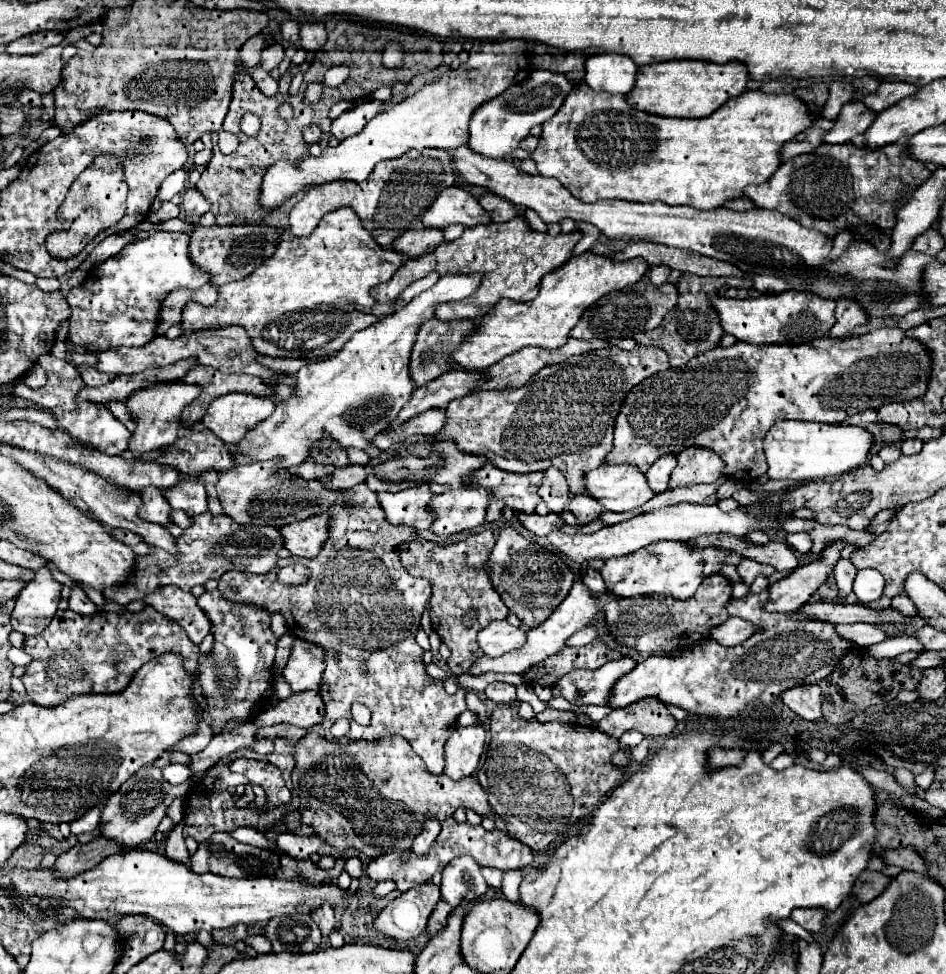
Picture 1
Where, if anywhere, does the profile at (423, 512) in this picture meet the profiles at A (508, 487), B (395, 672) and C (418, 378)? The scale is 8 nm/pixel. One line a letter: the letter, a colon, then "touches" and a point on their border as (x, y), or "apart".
A: apart
B: touches (388, 520)
C: apart

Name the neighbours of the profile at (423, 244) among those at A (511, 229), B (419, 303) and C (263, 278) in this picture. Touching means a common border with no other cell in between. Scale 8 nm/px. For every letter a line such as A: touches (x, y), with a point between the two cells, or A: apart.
A: touches (425, 252)
B: apart
C: touches (398, 251)

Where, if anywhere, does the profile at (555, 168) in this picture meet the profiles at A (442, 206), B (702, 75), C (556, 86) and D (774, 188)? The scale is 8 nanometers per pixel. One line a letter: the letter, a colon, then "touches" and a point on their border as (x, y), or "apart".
A: apart
B: touches (680, 117)
C: touches (561, 106)
D: touches (764, 181)

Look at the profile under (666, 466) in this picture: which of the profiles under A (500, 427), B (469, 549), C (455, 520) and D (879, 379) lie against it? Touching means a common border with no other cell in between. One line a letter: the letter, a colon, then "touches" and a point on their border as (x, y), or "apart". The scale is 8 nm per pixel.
A: apart
B: apart
C: apart
D: touches (661, 456)

